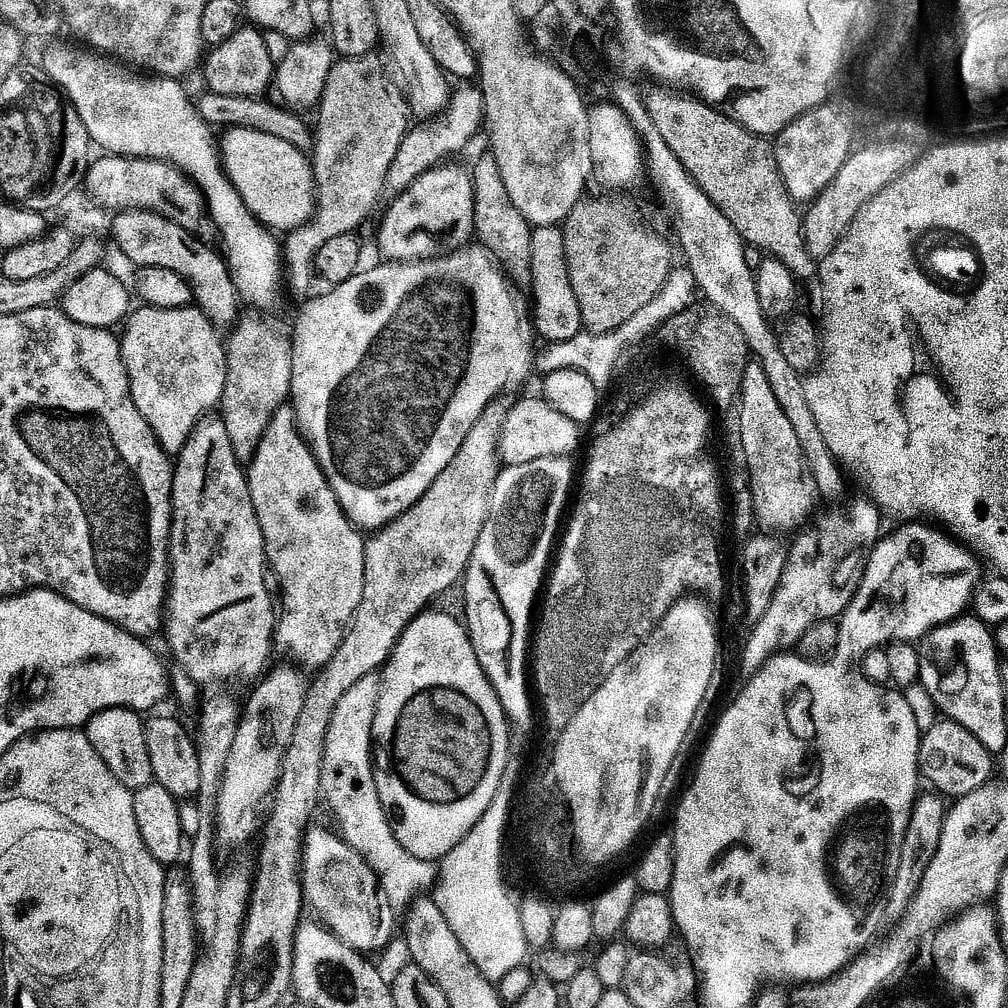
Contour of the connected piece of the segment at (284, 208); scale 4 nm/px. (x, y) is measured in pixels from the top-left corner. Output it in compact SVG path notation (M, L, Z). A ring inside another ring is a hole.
M229 128L223 135L218 151L224 175L265 228L287 234L312 219L316 211L316 177L312 175L311 159L301 149L253 128Z

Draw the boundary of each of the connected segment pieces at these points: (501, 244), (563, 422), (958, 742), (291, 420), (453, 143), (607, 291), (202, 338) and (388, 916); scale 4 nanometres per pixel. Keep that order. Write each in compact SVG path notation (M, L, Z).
M487 155L478 157L476 165L471 165L470 168L474 186L474 236L484 248L490 250L505 273L517 285L528 286L532 283L530 238L534 229L526 222L526 218L522 218L518 206L514 206L506 190L506 181L502 178L502 170L498 170L495 155Z
M543 398L522 400L509 410L504 425L502 423L499 425L498 456L505 465L514 468L551 456L571 457L572 451L580 444L580 432L582 432L581 425L552 409Z
M941 719L941 724L936 724L932 729L923 733L920 741L920 774L925 781L928 780L933 789L939 795L945 798L959 798L961 796L969 796L978 791L979 788L985 787L989 783L988 780L992 776L992 764L994 768L993 753L986 750L986 746L982 746L982 742L978 742L978 738L974 738L974 734L970 734L970 730L966 730L962 726L953 723L952 720Z
M285 406L278 410L278 414L274 414L255 456L250 461L247 473L250 494L254 498L254 510L266 538L268 562L275 575L276 572L280 575L280 588L284 591L284 604L282 600L275 643L279 647L281 644L290 655L296 656L297 658L292 658L297 661L304 660L308 665L318 668L326 666L330 658L334 658L338 646L342 646L362 602L366 570L365 537L360 537L363 535L338 502L326 474L304 439L304 433L300 431L295 408Z
M460 86L448 98L448 104L437 116L417 123L402 142L402 150L398 150L398 158L394 158L394 166L388 175L388 188L399 194L407 190L418 177L426 174L431 168L441 167L451 156L456 156L476 135L481 135L485 127L484 94L476 86Z
M591 196L579 200L562 225L566 238L566 262L585 329L594 335L610 335L619 333L620 327L630 322L630 318L634 318L634 314L638 314L638 310L642 310L642 306L650 303L664 288L674 272L674 244L652 225L647 210L634 197Z
M140 306L140 309L138 309L136 313L135 312L136 309L127 317L126 325L128 324L128 329L125 330L124 336L122 332L122 339L120 340L120 349L124 355L126 374L130 378L130 390L134 398L134 406L138 406L142 418L146 418L146 422L150 426L150 430L156 435L156 440L160 443L161 448L164 449L169 457L176 458L179 457L188 439L190 439L193 432L200 427L205 417L215 413L212 411L214 411L215 408L217 411L224 403L224 391L227 386L226 374L228 373L228 350L226 347L226 340L222 335L221 329L217 328L215 324L212 324L210 318L206 318L206 314L195 306L189 306L187 308L149 308L147 306Z
M309 827L304 833L299 878L305 905L316 911L314 916L319 923L356 952L382 951L392 940L392 912L381 893L380 878L343 836L316 827Z

